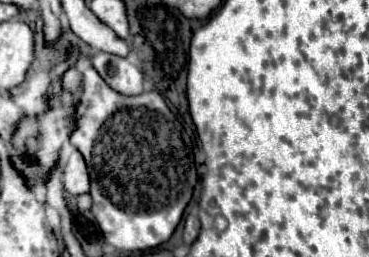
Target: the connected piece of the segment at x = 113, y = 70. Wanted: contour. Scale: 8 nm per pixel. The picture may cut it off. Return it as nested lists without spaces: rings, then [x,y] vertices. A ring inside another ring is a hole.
[[[98,51],[92,57],[92,65],[100,77],[122,95],[140,95],[142,93],[142,71],[128,63],[124,57]]]

